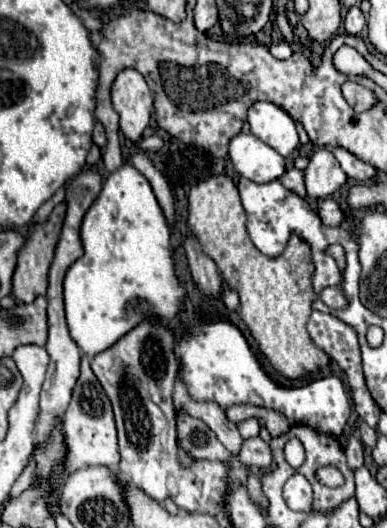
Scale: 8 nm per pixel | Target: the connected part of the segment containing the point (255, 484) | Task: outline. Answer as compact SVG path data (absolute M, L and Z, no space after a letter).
M252 474L252 476L248 478L248 490L250 490L250 496L252 496L256 502L266 504L266 498L264 498L262 488L260 488L260 478L258 478L256 474Z

